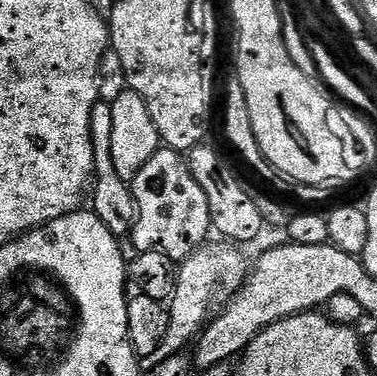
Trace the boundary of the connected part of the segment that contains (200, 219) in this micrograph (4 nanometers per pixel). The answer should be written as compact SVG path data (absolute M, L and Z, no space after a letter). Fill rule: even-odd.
M159 147L148 166L136 174L132 181L134 201L138 207L138 221L134 223L132 241L142 252L159 252L170 260L181 262L207 243L206 235L211 235L208 198L200 190L200 182L192 178L192 170L183 153L173 148Z

